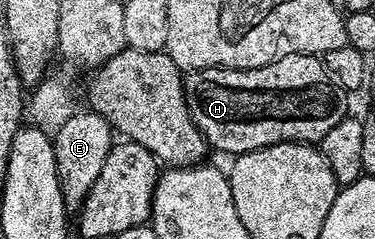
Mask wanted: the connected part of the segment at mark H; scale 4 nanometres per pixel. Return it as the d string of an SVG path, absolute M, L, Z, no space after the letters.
M290 54L284 58L279 58L275 62L271 62L268 66L261 68L253 68L252 70L196 70L188 73L183 79L183 95L187 101L189 108L189 116L193 116L193 124L197 124L199 131L203 133L203 137L207 139L208 147L219 150L224 150L225 153L231 154L230 156L238 156L245 152L253 152L260 150L266 146L273 144L281 144L282 142L306 142L308 144L317 144L325 136L327 132L337 128L337 124L341 124L341 120L348 117L349 110L347 110L347 102L345 99L344 91L336 86L335 81L331 79L331 75L327 73L326 68L323 66L322 57L313 54Z

